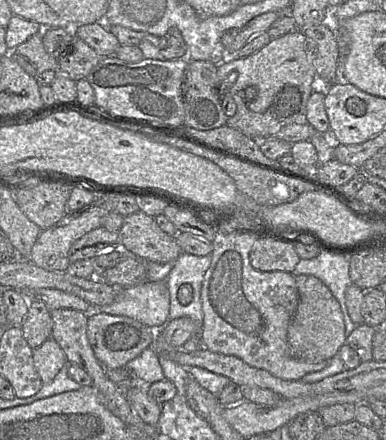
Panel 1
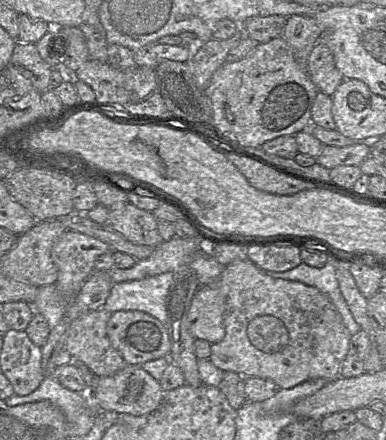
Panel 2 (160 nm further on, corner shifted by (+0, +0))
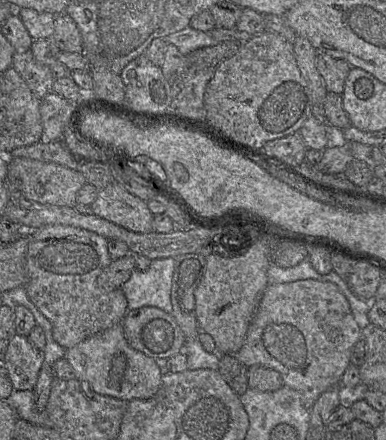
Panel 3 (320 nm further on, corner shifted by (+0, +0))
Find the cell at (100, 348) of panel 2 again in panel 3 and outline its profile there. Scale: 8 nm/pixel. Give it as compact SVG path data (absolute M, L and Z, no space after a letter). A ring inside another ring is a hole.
M47 225L29 231L28 281L24 288L50 321L53 339L66 350L120 323L130 311L121 288L104 292L97 285L98 276L113 261L107 247L107 238L74 226Z

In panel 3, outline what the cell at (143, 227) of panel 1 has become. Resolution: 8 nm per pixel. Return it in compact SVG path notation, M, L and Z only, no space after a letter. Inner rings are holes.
M115 181L98 191L98 196L90 207L94 215L132 232L154 231L154 215L147 202L129 193Z

